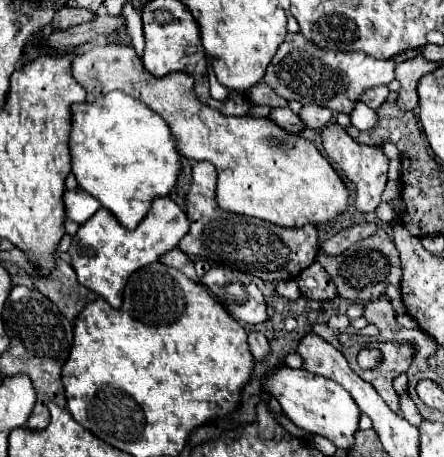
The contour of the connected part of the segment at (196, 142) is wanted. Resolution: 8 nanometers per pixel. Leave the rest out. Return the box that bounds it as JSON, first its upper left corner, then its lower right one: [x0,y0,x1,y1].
[72,43,350,227]

